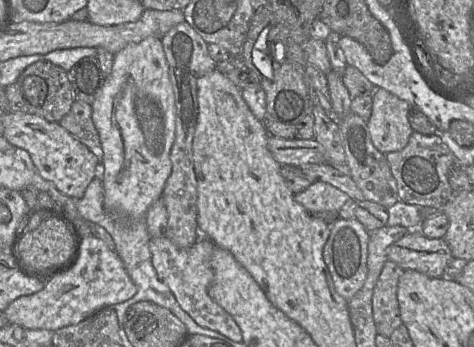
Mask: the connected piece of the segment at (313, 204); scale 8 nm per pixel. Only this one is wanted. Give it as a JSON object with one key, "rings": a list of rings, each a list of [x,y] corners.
{"rings":[[[321,181],[312,183],[306,190],[295,195],[295,200],[302,205],[310,216],[315,213],[339,212],[350,197],[338,188]]]}

